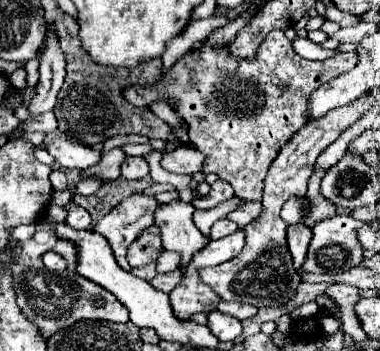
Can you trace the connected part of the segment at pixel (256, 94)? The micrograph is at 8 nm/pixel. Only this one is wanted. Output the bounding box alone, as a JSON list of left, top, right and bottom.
[125,31,357,201]

